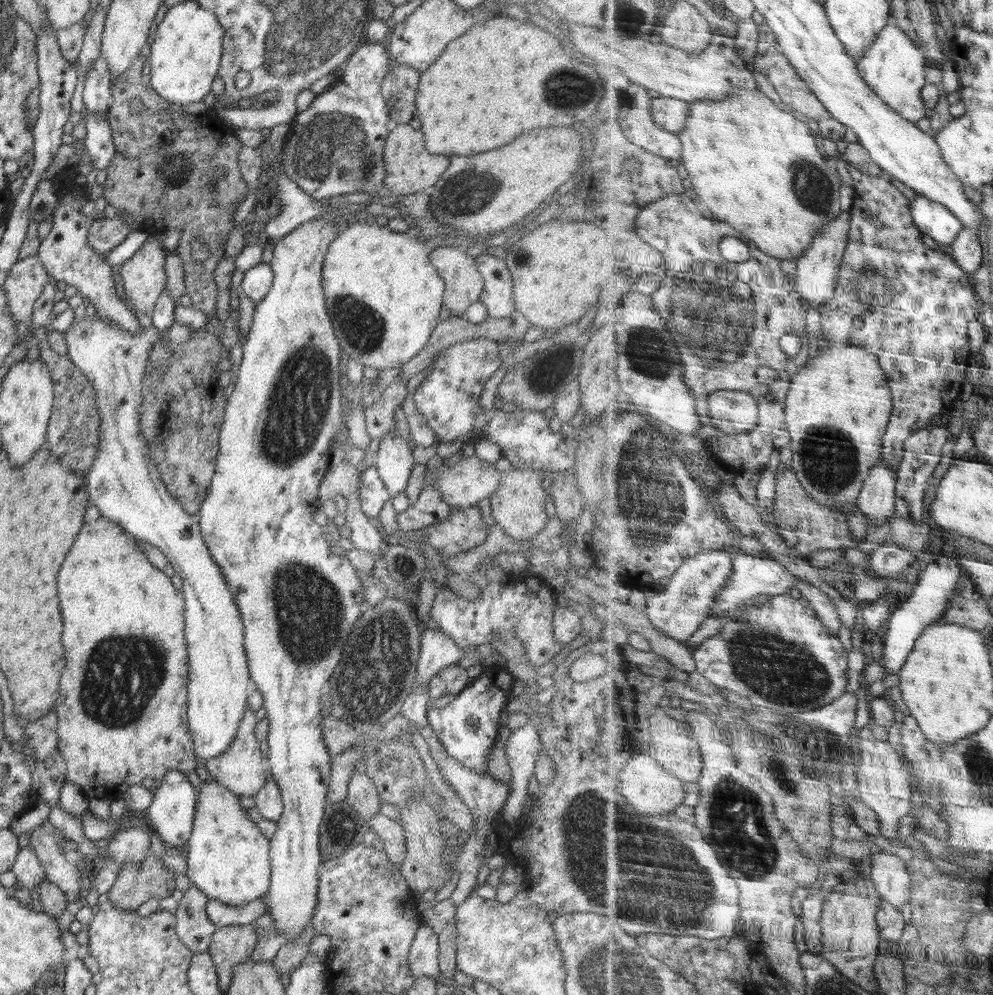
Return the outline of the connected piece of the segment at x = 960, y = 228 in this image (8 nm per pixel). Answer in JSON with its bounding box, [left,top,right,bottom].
[911,194,964,247]

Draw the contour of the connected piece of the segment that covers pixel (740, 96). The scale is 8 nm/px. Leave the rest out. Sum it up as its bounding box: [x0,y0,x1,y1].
[678,90,843,260]

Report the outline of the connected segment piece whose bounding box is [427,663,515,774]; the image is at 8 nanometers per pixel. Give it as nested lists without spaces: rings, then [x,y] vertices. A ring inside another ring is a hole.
[[[496,663],[488,666],[477,680],[466,685],[455,699],[443,708],[429,708],[427,720],[436,738],[443,744],[445,751],[460,764],[475,770],[478,774],[486,773],[486,756],[490,754],[498,729],[502,727],[499,718],[505,710],[506,702],[512,698],[512,683],[515,677],[506,669],[506,666],[497,666]],[[474,721],[475,729],[471,725]]]

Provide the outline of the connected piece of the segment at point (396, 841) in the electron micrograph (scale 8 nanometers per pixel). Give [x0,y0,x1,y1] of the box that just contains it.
[367,813,406,868]

